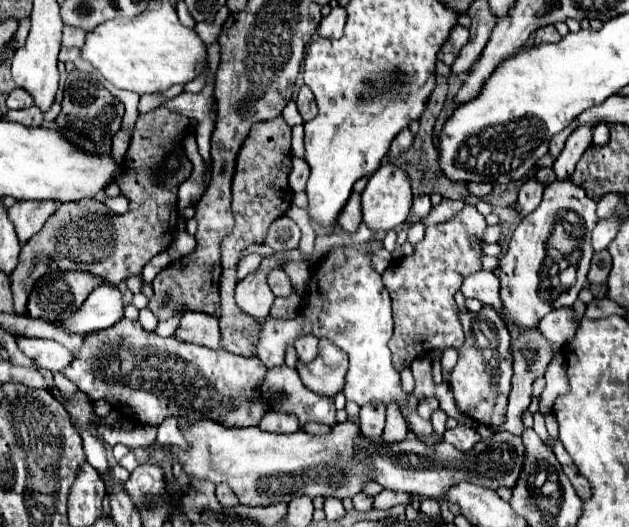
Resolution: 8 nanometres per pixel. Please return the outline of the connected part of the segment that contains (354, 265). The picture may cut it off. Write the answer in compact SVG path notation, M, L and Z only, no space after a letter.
M373 240L371 242L371 252L363 254L355 248L333 248L315 268L313 268L313 276L309 282L309 302L313 302L311 306L303 306L299 316L293 320L281 320L281 318L267 318L263 322L261 328L261 336L257 342L257 358L267 366L267 368L275 368L281 366L285 360L285 352L287 346L295 344L301 336L313 334L317 338L327 338L333 344L337 344L341 350L347 352L349 356L349 372L347 372L347 390L343 390L343 394L347 396L347 400L355 402L355 404L365 404L369 400L381 400L385 406L389 406L391 402L395 402L399 406L399 410L403 412L403 416L409 414L409 400L407 394L401 388L401 376L397 372L397 368L393 368L393 360L391 360L391 352L389 352L389 340L393 336L393 316L391 316L391 298L389 292L383 284L381 274L373 268L373 254L377 254L383 248L383 242Z

